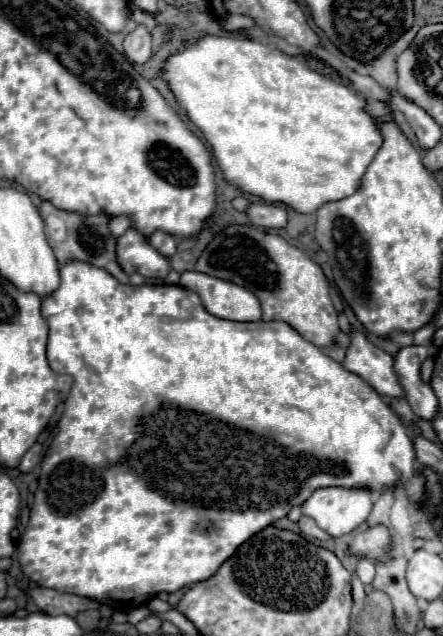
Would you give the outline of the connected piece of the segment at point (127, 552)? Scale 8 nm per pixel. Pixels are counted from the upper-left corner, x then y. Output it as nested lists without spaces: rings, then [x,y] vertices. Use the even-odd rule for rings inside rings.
[[[74,259],[60,265],[60,285],[56,291],[42,297],[40,311],[48,323],[48,365],[56,373],[68,373],[74,379],[64,403],[64,415],[58,423],[58,435],[44,455],[30,521],[18,545],[22,573],[40,587],[90,597],[120,611],[128,605],[130,611],[148,603],[160,591],[174,593],[190,583],[206,581],[238,545],[284,517],[294,505],[302,505],[318,487],[386,489],[400,483],[412,501],[420,501],[424,493],[424,479],[420,471],[414,469],[416,455],[412,437],[390,405],[382,401],[384,397],[364,379],[358,379],[358,375],[346,371],[322,349],[298,335],[288,323],[238,323],[218,319],[200,305],[200,297],[194,291],[180,285],[122,285],[108,271]]]

